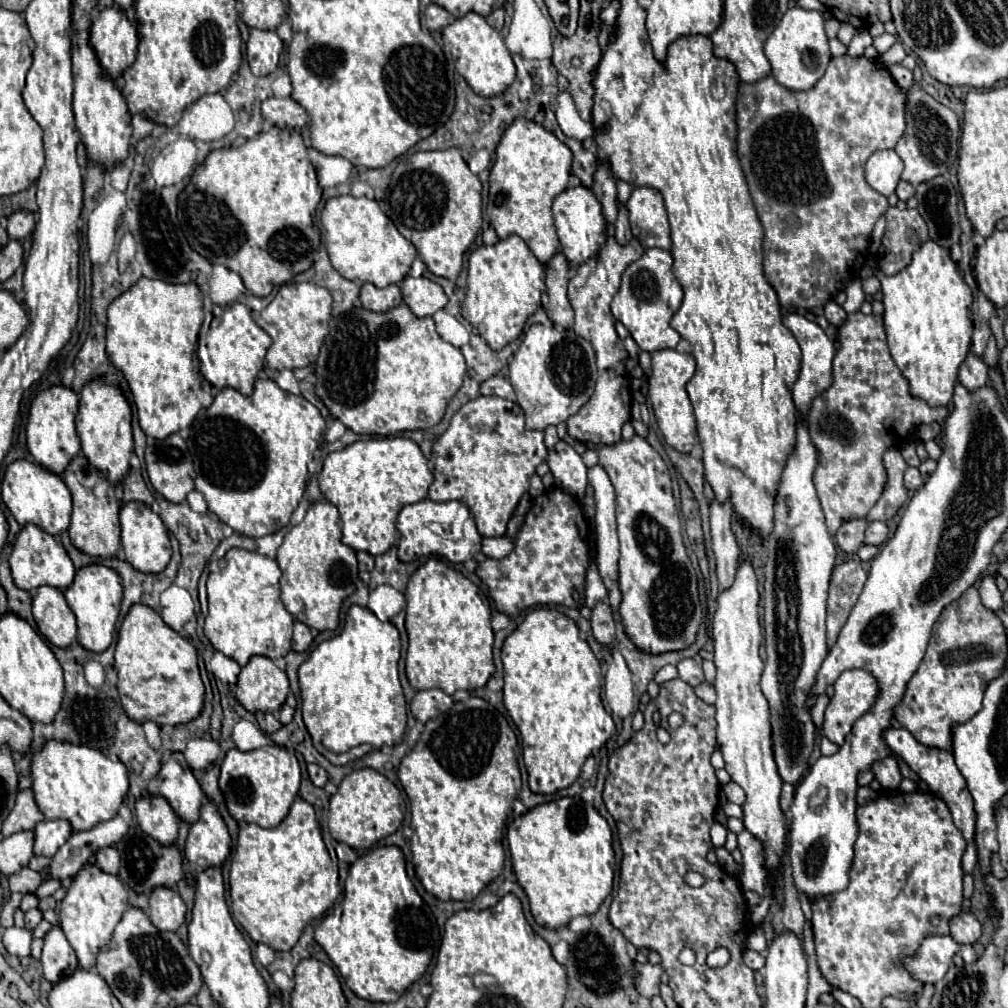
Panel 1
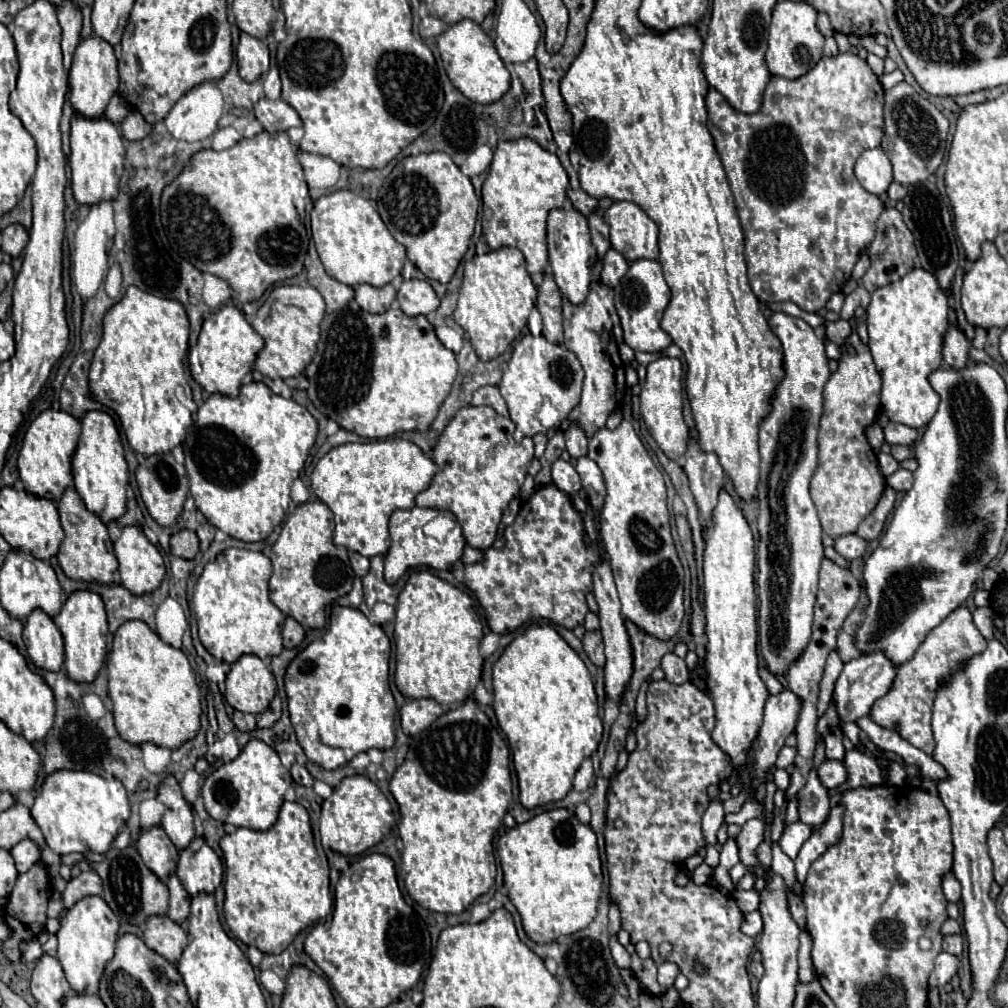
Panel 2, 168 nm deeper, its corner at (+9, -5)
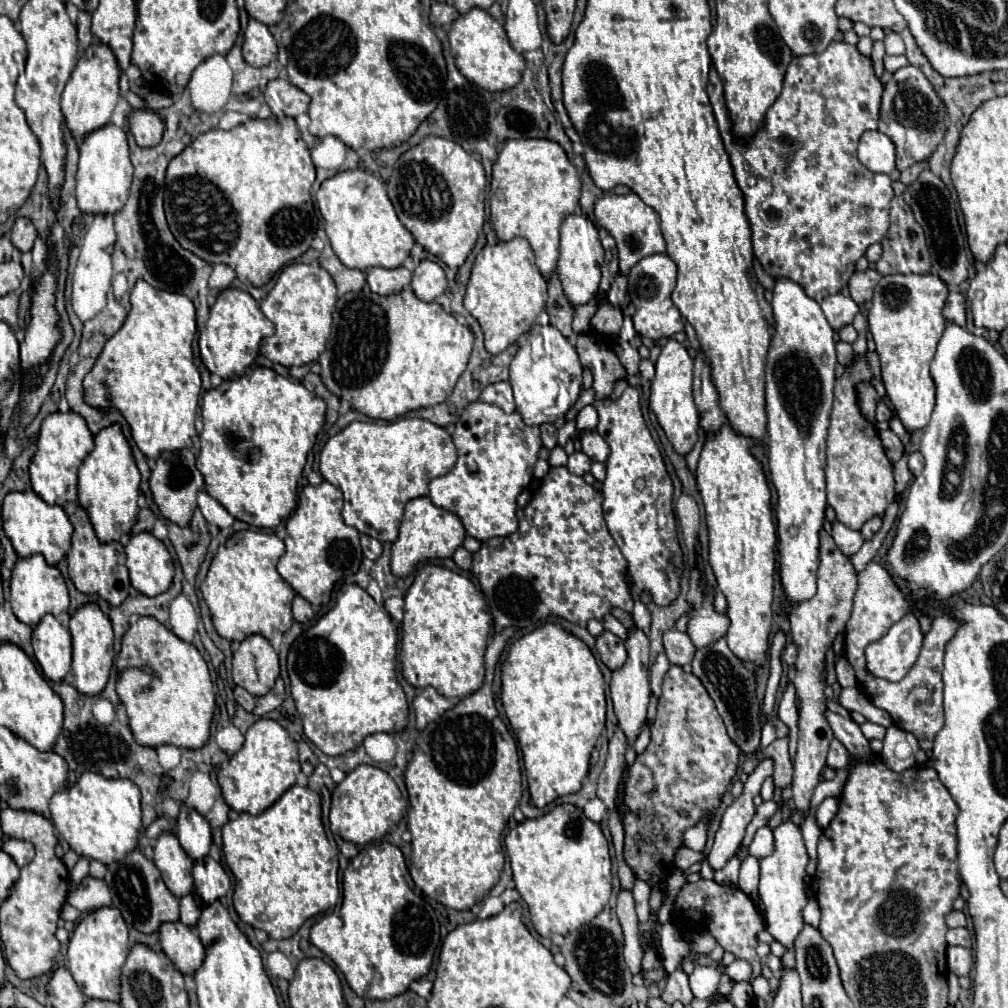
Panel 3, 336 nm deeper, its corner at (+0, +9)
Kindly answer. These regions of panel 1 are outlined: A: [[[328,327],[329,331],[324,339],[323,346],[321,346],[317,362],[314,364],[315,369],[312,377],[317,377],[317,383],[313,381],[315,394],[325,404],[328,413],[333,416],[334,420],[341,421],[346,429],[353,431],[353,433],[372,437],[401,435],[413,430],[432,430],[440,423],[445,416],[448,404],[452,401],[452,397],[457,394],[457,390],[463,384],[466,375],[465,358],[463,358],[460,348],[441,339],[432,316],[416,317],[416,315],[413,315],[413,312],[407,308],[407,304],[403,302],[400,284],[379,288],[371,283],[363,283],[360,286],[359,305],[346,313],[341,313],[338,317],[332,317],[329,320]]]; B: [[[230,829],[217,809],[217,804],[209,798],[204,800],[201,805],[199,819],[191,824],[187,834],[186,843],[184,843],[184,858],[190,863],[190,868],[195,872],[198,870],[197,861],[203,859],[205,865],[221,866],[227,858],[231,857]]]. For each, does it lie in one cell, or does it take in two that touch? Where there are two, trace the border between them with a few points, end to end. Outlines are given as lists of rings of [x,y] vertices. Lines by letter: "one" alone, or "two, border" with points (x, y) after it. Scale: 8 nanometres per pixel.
A: two, border (403, 304), (398, 304), (385, 312), (374, 312), (361, 304), (359, 305)
B: one

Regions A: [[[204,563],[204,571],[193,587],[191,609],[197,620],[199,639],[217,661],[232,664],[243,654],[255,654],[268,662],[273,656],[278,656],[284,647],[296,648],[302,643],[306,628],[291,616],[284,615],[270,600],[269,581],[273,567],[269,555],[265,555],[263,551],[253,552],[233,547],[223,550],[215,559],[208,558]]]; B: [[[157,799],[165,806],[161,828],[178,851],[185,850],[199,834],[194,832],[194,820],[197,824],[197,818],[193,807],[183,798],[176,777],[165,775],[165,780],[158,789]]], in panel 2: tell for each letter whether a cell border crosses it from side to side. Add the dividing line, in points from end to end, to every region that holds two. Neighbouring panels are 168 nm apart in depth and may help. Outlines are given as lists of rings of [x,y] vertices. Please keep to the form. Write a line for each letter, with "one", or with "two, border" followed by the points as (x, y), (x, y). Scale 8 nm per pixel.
A: two, border (287, 616), (284, 619), (280, 633), (284, 646)
B: one

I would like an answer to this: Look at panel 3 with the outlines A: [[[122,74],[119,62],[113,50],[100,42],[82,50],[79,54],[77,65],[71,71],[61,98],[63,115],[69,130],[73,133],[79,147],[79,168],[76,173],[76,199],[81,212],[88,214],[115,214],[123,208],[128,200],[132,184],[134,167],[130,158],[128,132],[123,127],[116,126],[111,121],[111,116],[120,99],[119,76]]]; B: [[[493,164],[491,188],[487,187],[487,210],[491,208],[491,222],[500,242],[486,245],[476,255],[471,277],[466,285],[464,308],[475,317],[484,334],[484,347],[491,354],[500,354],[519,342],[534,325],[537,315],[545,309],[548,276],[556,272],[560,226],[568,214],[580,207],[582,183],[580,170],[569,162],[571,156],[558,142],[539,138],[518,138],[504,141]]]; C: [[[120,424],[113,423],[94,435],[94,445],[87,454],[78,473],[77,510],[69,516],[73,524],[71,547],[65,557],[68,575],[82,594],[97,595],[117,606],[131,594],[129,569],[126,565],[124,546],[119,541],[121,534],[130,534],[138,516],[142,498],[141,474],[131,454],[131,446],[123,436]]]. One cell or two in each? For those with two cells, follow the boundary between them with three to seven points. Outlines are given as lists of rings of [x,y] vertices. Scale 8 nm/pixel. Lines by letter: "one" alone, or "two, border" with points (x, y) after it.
A: two, border (111, 122), (108, 121), (90, 131), (80, 143)
B: two, border (500, 241), (517, 236), (523, 237), (532, 249), (540, 275), (547, 282)
C: two, border (79, 505), (86, 510), (94, 532), (102, 541), (118, 541)

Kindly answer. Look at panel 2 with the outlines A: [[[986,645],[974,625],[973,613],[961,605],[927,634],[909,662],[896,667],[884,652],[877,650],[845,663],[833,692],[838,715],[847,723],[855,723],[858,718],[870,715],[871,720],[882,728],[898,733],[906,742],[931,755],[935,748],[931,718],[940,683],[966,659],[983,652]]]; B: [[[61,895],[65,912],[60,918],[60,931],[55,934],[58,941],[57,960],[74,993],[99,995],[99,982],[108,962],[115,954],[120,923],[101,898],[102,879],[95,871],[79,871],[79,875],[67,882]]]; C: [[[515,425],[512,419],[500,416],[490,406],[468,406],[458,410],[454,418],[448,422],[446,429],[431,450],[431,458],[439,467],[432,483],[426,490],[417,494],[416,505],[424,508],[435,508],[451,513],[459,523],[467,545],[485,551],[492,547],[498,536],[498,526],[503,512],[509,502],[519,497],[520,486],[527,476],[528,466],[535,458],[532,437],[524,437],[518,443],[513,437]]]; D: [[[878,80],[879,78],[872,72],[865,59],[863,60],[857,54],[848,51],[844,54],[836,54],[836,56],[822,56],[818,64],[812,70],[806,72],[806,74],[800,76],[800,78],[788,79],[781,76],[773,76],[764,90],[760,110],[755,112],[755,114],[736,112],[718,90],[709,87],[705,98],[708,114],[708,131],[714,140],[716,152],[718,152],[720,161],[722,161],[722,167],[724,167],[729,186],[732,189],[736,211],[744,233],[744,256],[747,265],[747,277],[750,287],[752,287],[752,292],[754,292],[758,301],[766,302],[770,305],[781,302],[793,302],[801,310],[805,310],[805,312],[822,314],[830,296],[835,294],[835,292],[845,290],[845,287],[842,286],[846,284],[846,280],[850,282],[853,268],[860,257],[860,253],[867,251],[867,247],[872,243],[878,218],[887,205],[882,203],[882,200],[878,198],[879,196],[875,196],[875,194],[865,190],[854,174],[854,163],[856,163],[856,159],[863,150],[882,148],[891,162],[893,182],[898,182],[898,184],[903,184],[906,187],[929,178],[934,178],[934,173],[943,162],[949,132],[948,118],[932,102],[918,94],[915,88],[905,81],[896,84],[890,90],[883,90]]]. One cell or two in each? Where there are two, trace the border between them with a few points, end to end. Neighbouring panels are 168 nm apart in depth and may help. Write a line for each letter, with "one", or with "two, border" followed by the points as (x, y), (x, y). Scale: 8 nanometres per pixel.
A: two, border (897, 667), (891, 686), (871, 706), (869, 714)
B: two, border (100, 895), (83, 897), (65, 911)
C: one
D: two, border (885, 90), (882, 109), (882, 136), (879, 146)

